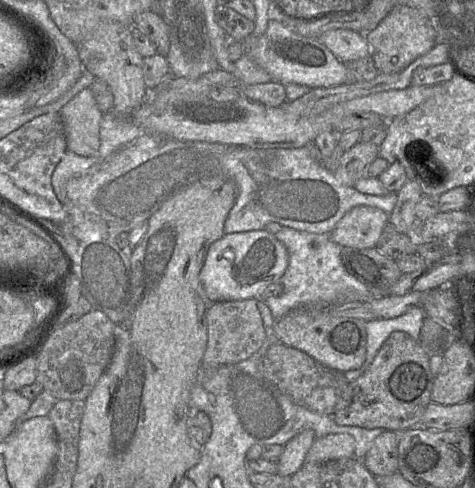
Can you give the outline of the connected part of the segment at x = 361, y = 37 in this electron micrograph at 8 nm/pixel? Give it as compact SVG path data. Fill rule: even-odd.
M333 29L324 32L318 39L345 63L371 56L366 34L354 30Z

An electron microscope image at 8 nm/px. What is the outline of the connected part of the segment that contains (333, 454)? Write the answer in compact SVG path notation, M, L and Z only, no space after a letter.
M347 433L328 434L316 438L306 455L308 463L323 463L337 459L353 458L355 440Z

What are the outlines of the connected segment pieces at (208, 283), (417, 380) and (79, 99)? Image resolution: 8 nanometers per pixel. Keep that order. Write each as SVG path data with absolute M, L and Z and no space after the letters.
M266 229L225 234L210 245L199 279L212 303L251 299L268 285L278 283L288 262L286 247Z
M401 331L391 333L364 374L349 381L334 407L332 418L341 426L383 428L388 431L409 429L421 420L431 403L433 374L429 364L430 357L421 343L412 339L407 333Z
M91 88L76 94L60 111L67 149L83 155L94 155L100 146L99 129L103 112Z

